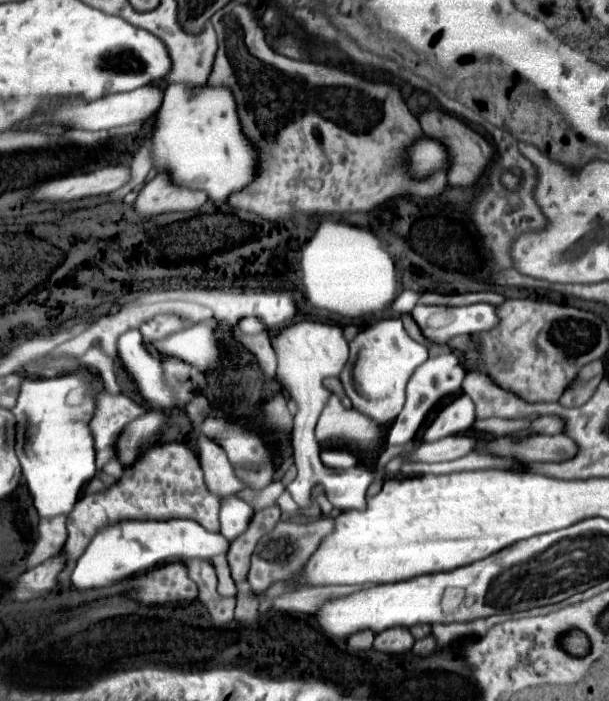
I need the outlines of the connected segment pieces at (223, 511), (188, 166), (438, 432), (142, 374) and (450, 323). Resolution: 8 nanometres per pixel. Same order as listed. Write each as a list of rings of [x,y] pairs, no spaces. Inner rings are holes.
[[[238,495],[224,497],[220,507],[220,533],[228,537],[228,541],[234,541],[248,529],[252,515],[254,515],[252,507]]]
[[[168,85],[164,103],[154,117],[150,145],[150,161],[156,173],[166,173],[174,185],[200,189],[220,205],[232,193],[252,185],[260,173],[260,151],[244,135],[236,99],[226,85]]]
[[[460,395],[448,407],[444,407],[432,425],[424,433],[424,441],[438,441],[448,435],[470,431],[476,423],[474,403],[468,395]]]
[[[130,329],[118,339],[118,355],[126,367],[126,371],[136,381],[142,397],[152,403],[152,407],[170,409],[174,403],[172,391],[164,385],[162,367],[158,357],[152,357],[148,349],[144,349],[144,337],[140,329]]]
[[[474,303],[464,307],[442,307],[424,305],[416,307],[414,321],[422,333],[434,343],[448,343],[462,333],[484,333],[498,325],[496,307],[490,303]]]

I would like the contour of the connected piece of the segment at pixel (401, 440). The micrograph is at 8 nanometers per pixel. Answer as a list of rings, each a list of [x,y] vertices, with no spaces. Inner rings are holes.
[[[451,353],[442,354],[440,357],[434,357],[434,359],[428,359],[426,363],[422,363],[414,375],[410,377],[408,381],[408,387],[406,387],[406,403],[404,403],[404,409],[400,411],[400,415],[396,417],[396,421],[392,423],[392,427],[388,429],[388,445],[406,445],[414,439],[416,431],[420,429],[424,417],[428,415],[428,411],[434,407],[434,403],[446,395],[452,395],[452,393],[458,393],[460,387],[462,387],[462,381],[466,377],[466,371],[462,369],[462,366],[457,357]]]

